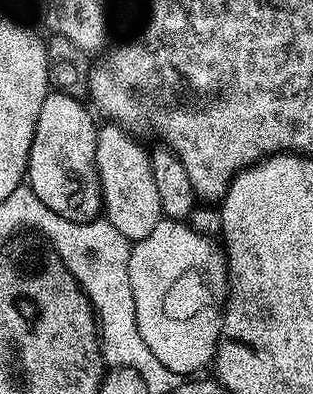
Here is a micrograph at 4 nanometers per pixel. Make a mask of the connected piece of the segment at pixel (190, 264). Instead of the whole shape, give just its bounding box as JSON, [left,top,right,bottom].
[130,218,228,376]

